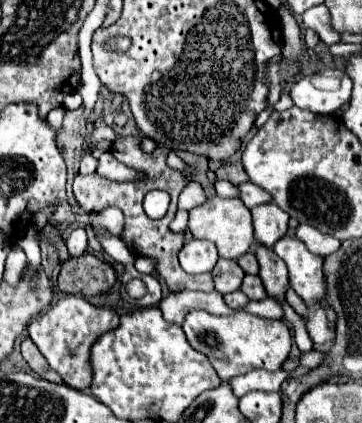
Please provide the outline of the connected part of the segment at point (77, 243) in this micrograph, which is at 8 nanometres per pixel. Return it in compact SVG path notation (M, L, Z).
M82 227L74 229L74 231L68 235L68 239L66 239L66 247L68 247L68 251L70 251L72 257L80 257L80 255L84 255L86 249L88 249L86 231L84 231Z

